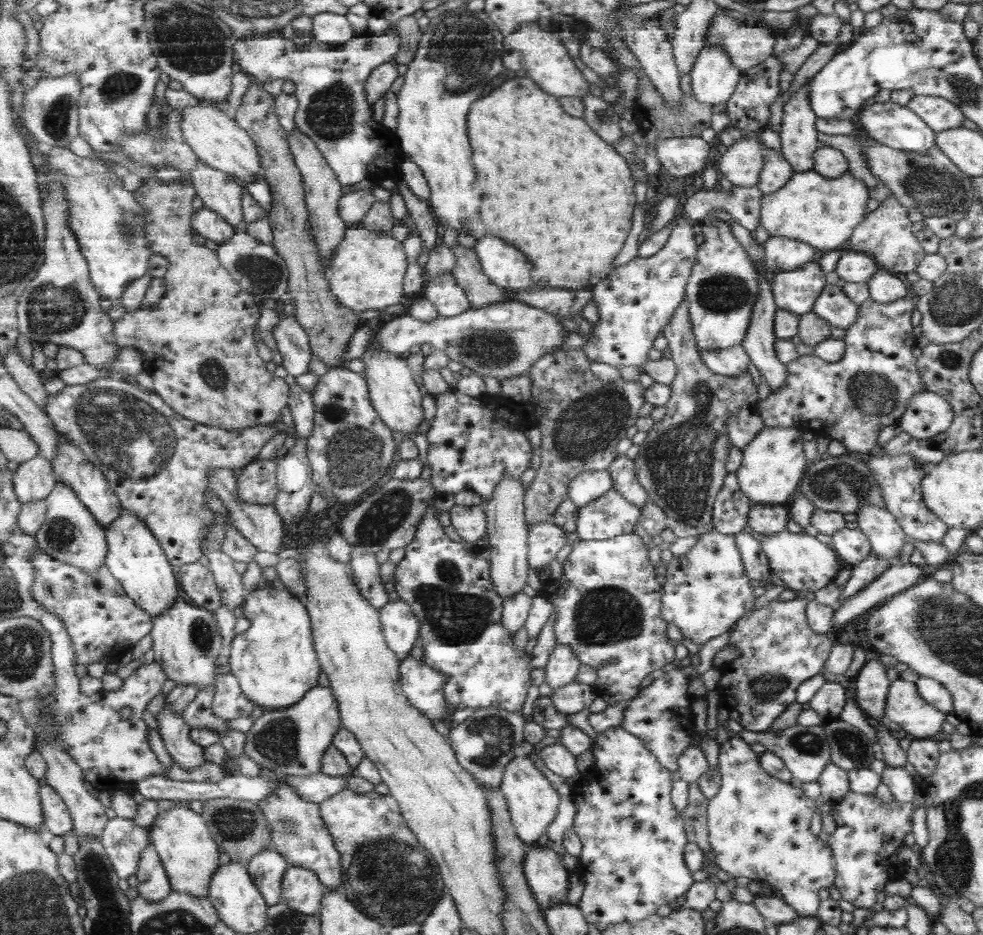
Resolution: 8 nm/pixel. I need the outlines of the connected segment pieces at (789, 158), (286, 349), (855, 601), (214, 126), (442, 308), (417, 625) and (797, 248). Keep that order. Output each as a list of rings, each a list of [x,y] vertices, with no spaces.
[[[810,81],[783,105],[780,154],[793,172],[812,170],[813,153],[821,146],[818,141],[819,131],[814,125],[817,116],[808,100],[808,83]]]
[[[287,316],[276,328],[276,339],[287,372],[296,378],[308,374],[312,368],[313,347],[303,324],[296,316]]]
[[[910,562],[890,565],[874,582],[868,584],[866,588],[862,588],[856,596],[852,596],[834,607],[832,626],[835,632],[860,614],[867,614],[868,610],[876,604],[882,604],[892,595],[906,590],[925,577],[924,569],[920,569]]]
[[[204,104],[183,109],[184,135],[202,161],[212,165],[212,168],[236,176],[236,180],[245,187],[258,180],[258,174],[261,174],[262,168],[264,168],[263,160],[260,158],[260,149],[251,133],[238,124],[231,111],[220,110],[218,107]]]
[[[441,274],[440,277],[428,279],[425,297],[439,309],[441,317],[458,317],[474,308],[467,292],[459,286],[459,281],[452,274]]]
[[[400,597],[382,608],[381,616],[388,644],[397,652],[401,661],[406,660],[416,648],[421,636],[422,623],[411,604]]]
[[[770,236],[764,245],[765,268],[772,274],[800,269],[816,258],[817,249],[792,238]]]

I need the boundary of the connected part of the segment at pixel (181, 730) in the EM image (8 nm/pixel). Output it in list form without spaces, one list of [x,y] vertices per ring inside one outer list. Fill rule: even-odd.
[[[165,706],[157,715],[157,720],[168,751],[176,763],[192,772],[196,768],[205,767],[207,764],[204,755],[206,747],[198,744],[191,737],[192,728],[186,722],[184,714],[178,714],[172,708]]]

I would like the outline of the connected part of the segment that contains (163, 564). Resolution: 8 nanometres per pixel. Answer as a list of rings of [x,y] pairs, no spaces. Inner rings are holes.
[[[125,509],[122,516],[107,528],[109,540],[109,553],[107,566],[116,578],[127,589],[127,593],[140,605],[152,618],[164,616],[178,604],[178,596],[183,596],[181,580],[176,576],[174,565],[168,559],[163,544],[156,538],[156,534],[140,516],[132,514]]]

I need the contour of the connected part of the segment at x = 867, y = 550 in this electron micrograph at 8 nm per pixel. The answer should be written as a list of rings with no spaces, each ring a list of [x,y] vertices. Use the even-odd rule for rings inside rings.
[[[844,527],[832,534],[831,546],[843,565],[855,565],[873,552],[869,538],[860,529]]]

